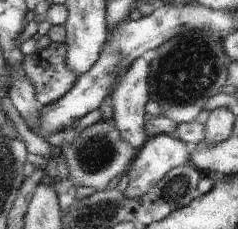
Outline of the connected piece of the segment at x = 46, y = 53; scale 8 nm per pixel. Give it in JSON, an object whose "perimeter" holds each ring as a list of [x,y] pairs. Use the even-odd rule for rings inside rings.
{"perimeter":[[[51,43],[21,62],[21,68],[35,86],[37,100],[42,106],[61,100],[81,78],[69,68],[67,51],[67,44]]]}

